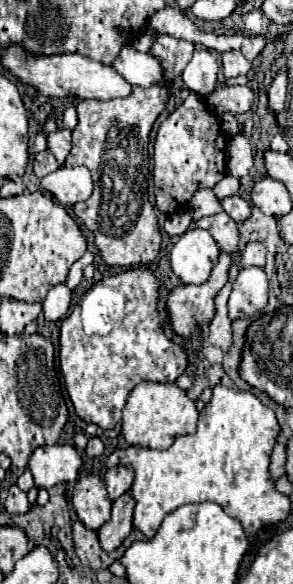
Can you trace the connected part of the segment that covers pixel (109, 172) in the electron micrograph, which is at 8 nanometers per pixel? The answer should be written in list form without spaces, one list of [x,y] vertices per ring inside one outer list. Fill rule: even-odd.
[[[154,30],[148,32],[154,36],[154,44],[150,48],[150,52],[160,60],[162,70],[164,70],[164,84],[154,84],[148,90],[140,88],[140,86],[132,86],[132,94],[128,98],[112,98],[112,100],[82,100],[76,104],[76,112],[78,112],[78,124],[72,130],[72,150],[66,158],[66,166],[86,166],[92,172],[94,178],[94,192],[88,200],[78,202],[72,206],[74,214],[82,220],[82,224],[92,230],[94,234],[94,242],[98,246],[100,256],[104,258],[106,264],[110,266],[138,266],[138,264],[146,264],[152,262],[158,252],[160,252],[160,230],[158,230],[158,218],[154,212],[154,206],[148,200],[148,166],[150,166],[150,156],[148,156],[148,136],[150,130],[156,122],[156,118],[166,110],[166,96],[168,96],[168,88],[166,82],[176,80],[184,66],[188,64],[188,60],[192,58],[194,52],[194,44],[188,40],[178,40],[174,36],[168,34],[156,34]],[[162,96],[164,102],[154,102],[152,98]]]

